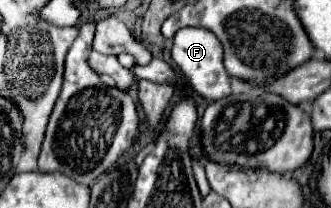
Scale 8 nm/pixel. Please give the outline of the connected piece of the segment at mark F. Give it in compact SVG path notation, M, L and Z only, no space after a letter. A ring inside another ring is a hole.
M183 27L183 29L179 29L173 37L171 59L177 63L177 67L183 71L183 75L189 79L191 87L199 95L203 95L207 99L221 99L221 97L231 93L229 75L223 67L223 47L211 31L207 31L203 27Z

